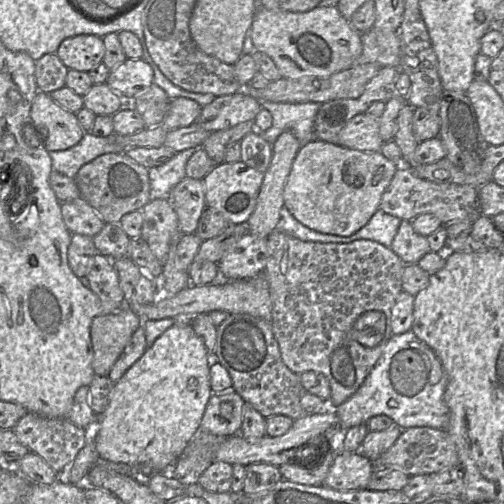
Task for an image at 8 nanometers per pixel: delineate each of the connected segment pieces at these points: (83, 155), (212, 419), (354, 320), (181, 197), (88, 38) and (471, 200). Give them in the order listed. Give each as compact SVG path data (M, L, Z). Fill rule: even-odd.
M85 132L82 139L66 150L48 151L52 169L55 172L74 178L79 169L96 157L110 152L125 152L120 150L115 136L99 137Z
M234 390L213 393L201 420L201 428L214 435L230 437L240 431L244 400Z
M274 229L267 236L268 258L263 270L263 277L267 280L272 300L272 329L278 342L281 358L284 364L294 373L302 374L314 371L323 374L329 381L331 395L329 404L335 408L349 399L362 385L366 377L380 358L388 340L393 335L391 329L391 311L402 289L402 274L406 264L391 248L366 239L355 240L350 243L321 243L302 241L282 231Z
M185 177L174 186L169 197L178 217L182 234L195 233L198 221L206 207L203 179Z
M81 34L64 39L56 53L68 69L89 72L103 62L103 37Z
M400 158L396 164L398 169L395 172L390 184L383 192L380 201L380 208L386 213L396 216L402 220L409 221L412 221L420 214L431 213L434 214L443 223L443 225L459 221L473 224L482 215L478 189L474 188L473 186L457 183L435 183L417 177L413 173L413 168L402 158Z

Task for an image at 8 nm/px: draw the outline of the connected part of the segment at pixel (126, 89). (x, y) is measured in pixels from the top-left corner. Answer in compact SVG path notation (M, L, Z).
M126 59L110 70L107 85L121 97L135 97L153 84L154 72L143 59Z

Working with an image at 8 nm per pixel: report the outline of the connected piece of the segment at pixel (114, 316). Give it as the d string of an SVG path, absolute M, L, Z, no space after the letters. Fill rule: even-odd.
M128 307L95 316L91 322L94 373L108 376L143 319Z

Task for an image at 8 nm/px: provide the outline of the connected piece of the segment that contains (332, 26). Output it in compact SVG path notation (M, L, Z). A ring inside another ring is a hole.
M320 4L307 12L273 11L262 7L255 10L250 27L255 51L268 55L276 64L282 78L328 77L357 64L362 53L361 33L346 20L333 4Z

